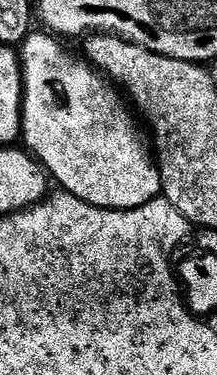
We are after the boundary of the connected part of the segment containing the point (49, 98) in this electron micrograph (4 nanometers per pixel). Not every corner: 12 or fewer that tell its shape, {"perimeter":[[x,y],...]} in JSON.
{"perimeter":[[56,36],[19,49],[24,148],[104,209],[162,196],[122,90]]}

